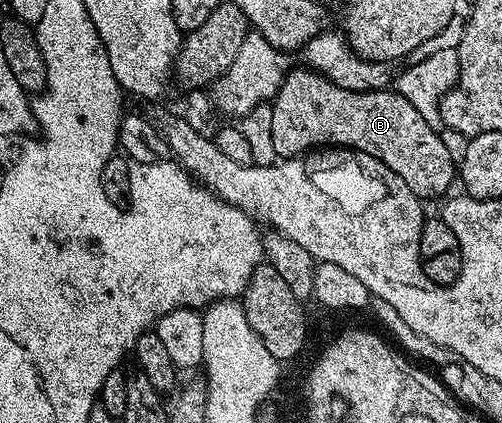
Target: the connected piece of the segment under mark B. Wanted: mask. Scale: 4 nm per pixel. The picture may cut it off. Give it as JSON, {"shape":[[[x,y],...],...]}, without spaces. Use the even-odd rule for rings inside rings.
{"shape":[[[292,68],[270,102],[273,111],[273,151],[276,158],[298,157],[316,147],[356,149],[381,159],[389,171],[401,175],[420,197],[442,198],[457,177],[457,161],[439,138],[439,129],[425,123],[417,107],[390,88],[368,93],[337,87],[314,69]]]}

